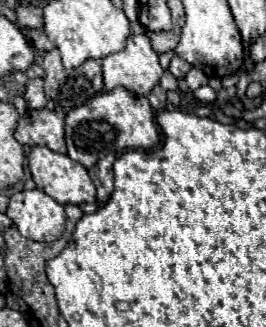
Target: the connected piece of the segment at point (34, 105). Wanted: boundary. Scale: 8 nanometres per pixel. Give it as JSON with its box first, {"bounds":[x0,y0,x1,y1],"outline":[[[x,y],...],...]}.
{"bounds":[24,77,46,109],"outline":[[[40,77],[28,81],[26,93],[24,93],[24,101],[26,101],[28,109],[40,109],[40,107],[44,107],[44,103],[46,103],[46,97],[44,97],[44,81]]]}

